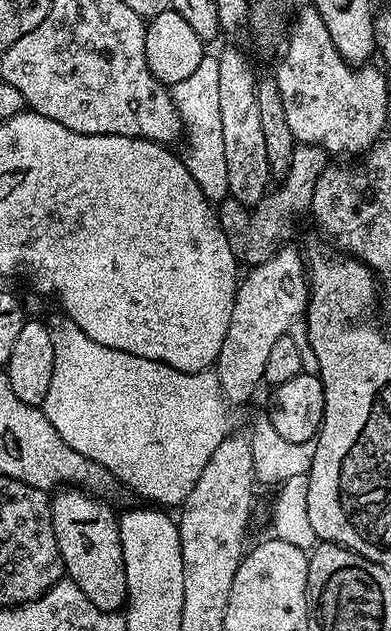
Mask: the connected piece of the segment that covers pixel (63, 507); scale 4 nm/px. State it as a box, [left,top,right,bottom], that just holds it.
[51,487,127,611]

